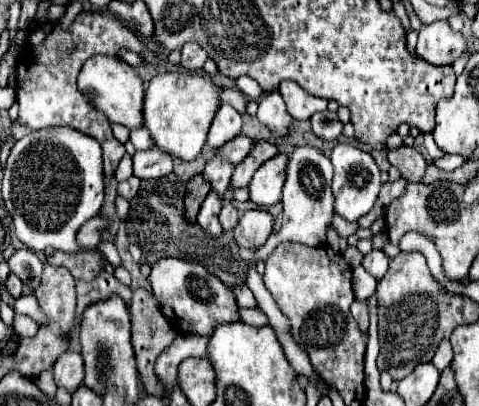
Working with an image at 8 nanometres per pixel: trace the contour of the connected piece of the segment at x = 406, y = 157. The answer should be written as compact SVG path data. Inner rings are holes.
M401 146L399 150L391 150L387 158L389 158L391 166L399 168L399 172L405 180L423 182L427 166L429 166L429 162L423 158L423 154L419 154L417 150L413 150L409 146Z

